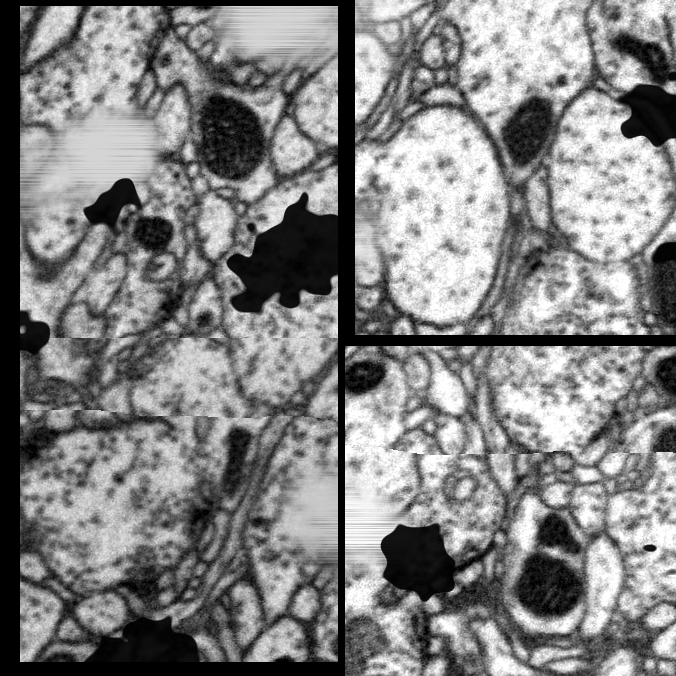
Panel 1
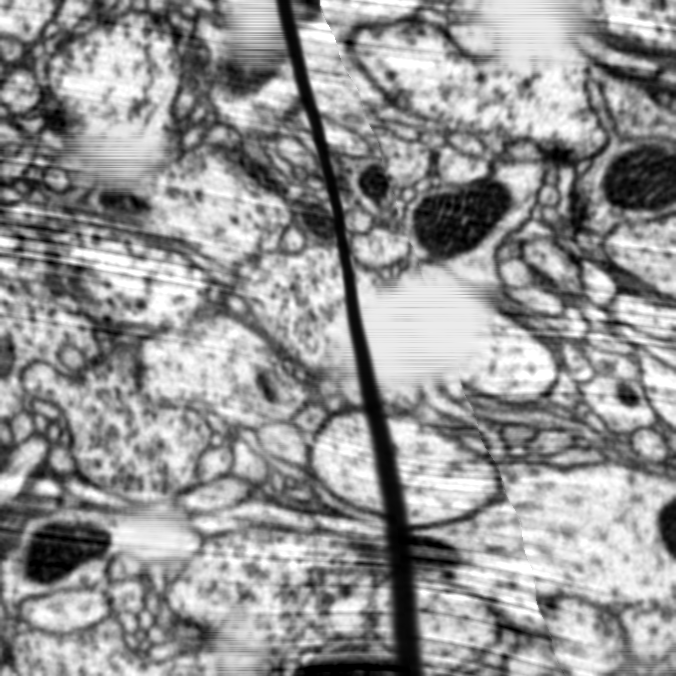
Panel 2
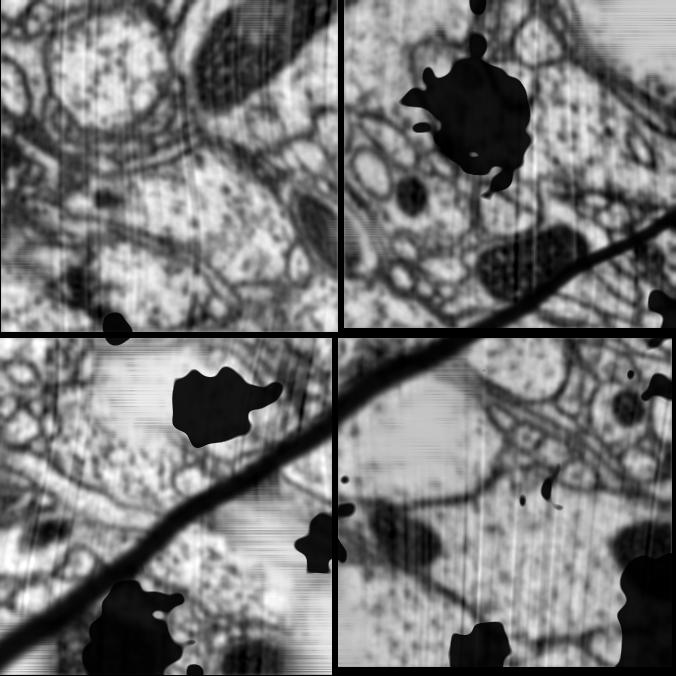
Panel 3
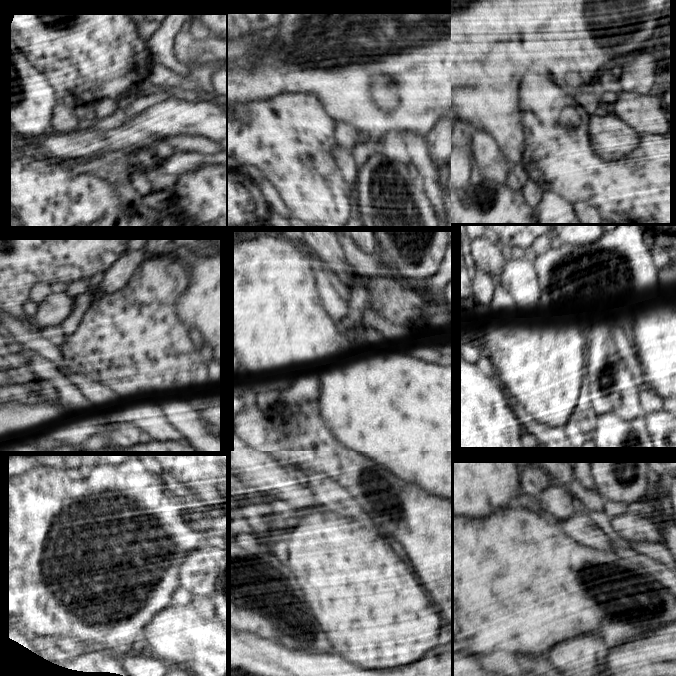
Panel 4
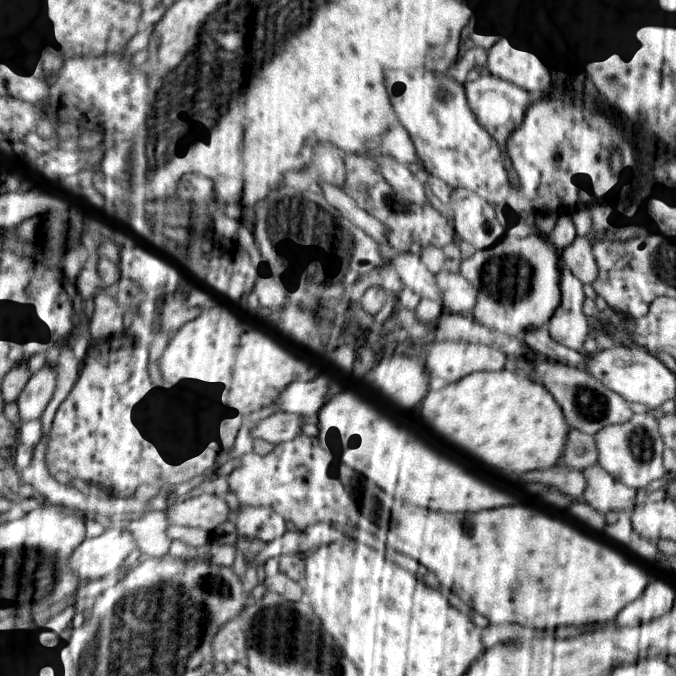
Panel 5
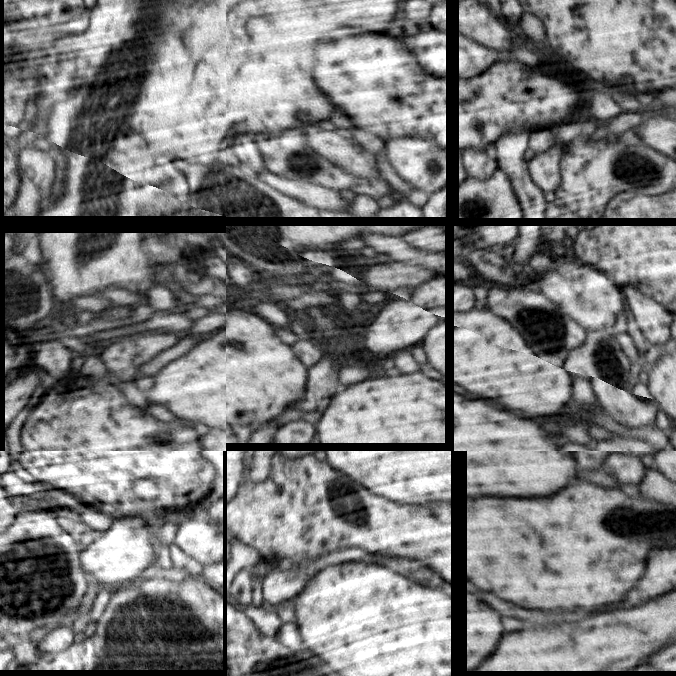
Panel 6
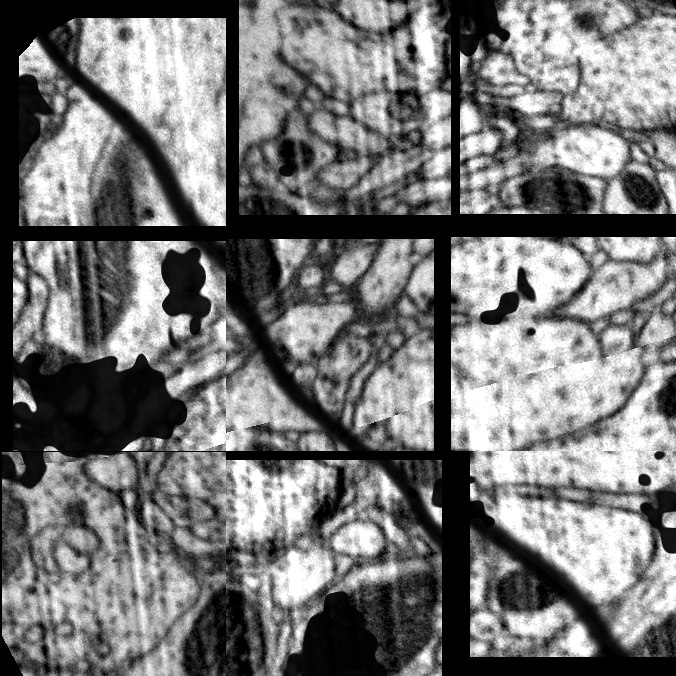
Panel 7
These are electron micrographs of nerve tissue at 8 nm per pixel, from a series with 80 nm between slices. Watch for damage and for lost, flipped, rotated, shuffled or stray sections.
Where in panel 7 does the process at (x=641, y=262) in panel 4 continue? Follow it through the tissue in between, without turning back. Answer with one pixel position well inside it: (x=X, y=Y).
(x=465, y=120)

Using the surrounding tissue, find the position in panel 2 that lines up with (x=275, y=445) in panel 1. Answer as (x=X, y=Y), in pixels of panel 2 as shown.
(x=176, y=250)

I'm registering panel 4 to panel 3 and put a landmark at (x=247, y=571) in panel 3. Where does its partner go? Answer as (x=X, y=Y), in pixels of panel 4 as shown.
(x=252, y=497)

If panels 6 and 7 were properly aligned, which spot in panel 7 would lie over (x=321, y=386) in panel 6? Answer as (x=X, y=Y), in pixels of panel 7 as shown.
(x=328, y=400)

